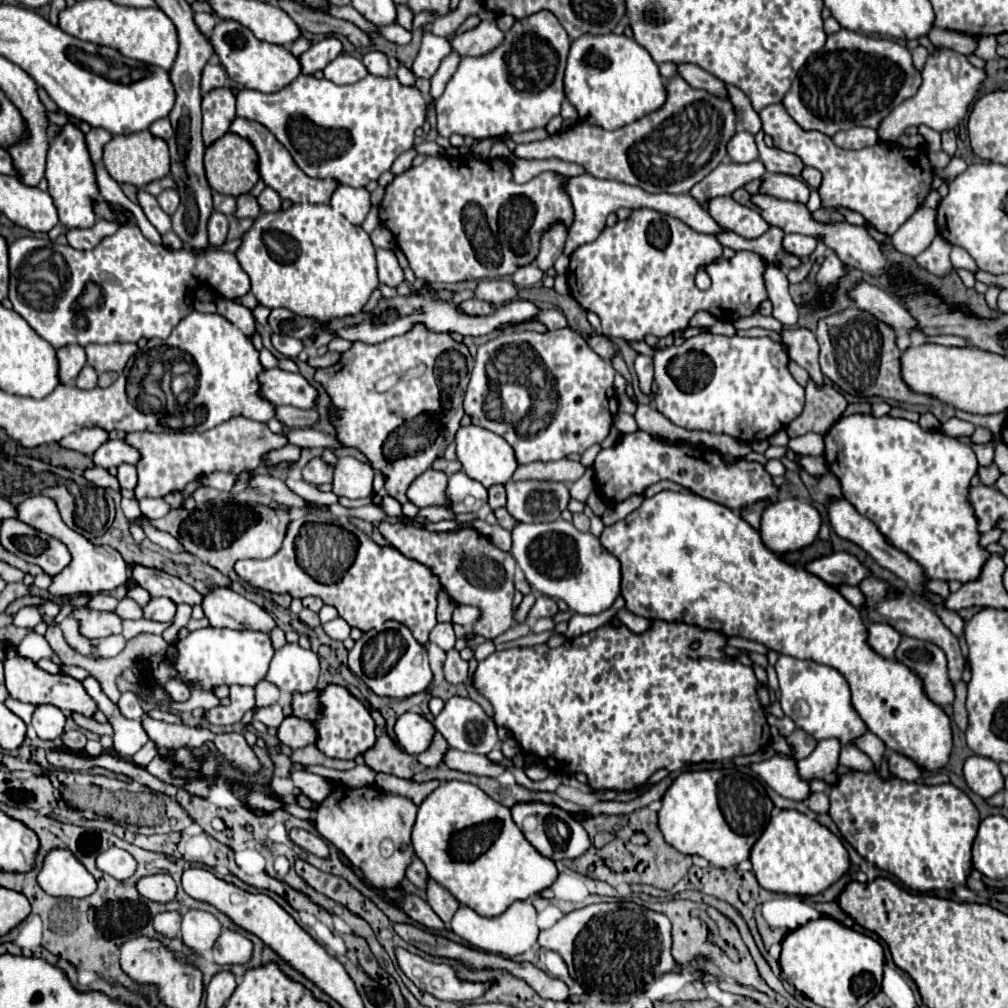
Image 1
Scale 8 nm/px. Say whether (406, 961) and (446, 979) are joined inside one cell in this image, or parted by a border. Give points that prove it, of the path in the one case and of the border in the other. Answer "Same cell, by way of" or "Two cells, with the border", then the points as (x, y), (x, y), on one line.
Same cell, by way of (422, 964), (446, 978)

